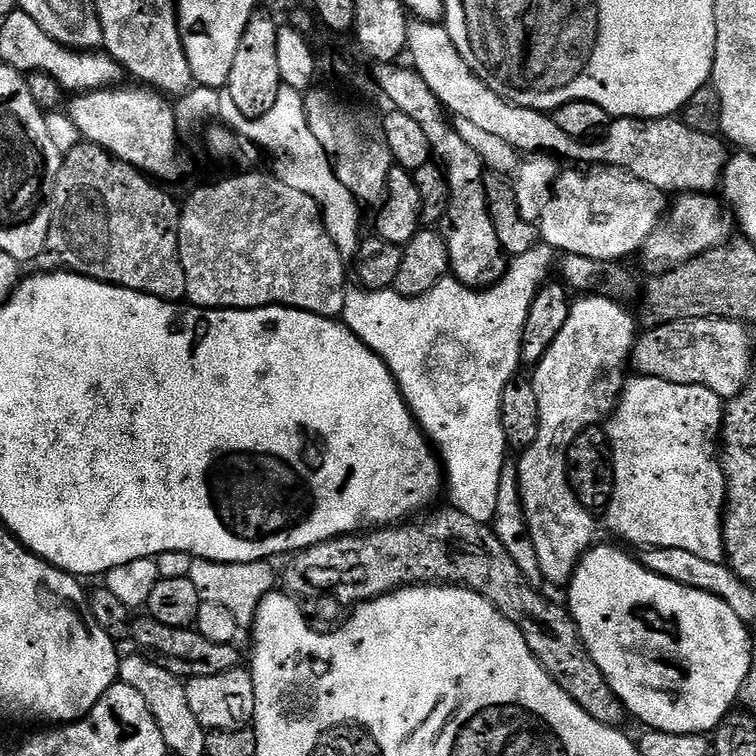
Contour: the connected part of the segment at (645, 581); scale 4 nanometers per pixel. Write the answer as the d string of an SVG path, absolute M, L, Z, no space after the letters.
M608 544L602 545L601 548L593 546L580 557L580 565L577 566L575 574L568 581L566 591L568 591L566 607L572 614L572 621L578 626L580 637L590 658L594 658L598 670L602 670L606 682L610 682L614 694L622 701L625 709L631 715L633 712L642 723L648 724L644 726L658 732L686 734L687 736L715 733L717 726L724 721L724 717L733 711L735 704L732 703L735 700L737 703L741 699L744 683L750 674L750 666L754 662L752 636L748 633L751 632L749 625L744 624L742 618L738 618L738 614L734 614L734 610L730 610L730 606L726 606L726 602L722 598L709 592L694 590L690 586L682 586L670 578L662 578L657 572L651 572L644 567L637 557L635 560L630 553L623 552L620 548L611 548Z

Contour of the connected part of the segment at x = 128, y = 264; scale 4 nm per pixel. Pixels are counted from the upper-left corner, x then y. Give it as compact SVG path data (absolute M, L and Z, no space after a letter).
M79 142L63 153L52 195L52 210L47 221L48 237L38 264L45 272L63 270L117 284L119 288L141 292L159 300L180 302L188 295L186 274L180 261L178 230L181 205L159 188L145 173L114 158L105 148Z

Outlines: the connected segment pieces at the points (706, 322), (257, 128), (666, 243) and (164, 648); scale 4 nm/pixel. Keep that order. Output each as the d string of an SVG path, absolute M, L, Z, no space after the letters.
M686 318L669 324L657 324L647 329L649 332L639 337L632 347L631 367L639 375L662 378L675 384L697 384L706 390L714 390L720 399L733 400L750 383L748 375L752 372L752 336L749 325L738 320L719 320L710 318Z
M281 86L278 90L278 99L273 108L262 118L247 121L244 136L261 144L272 155L271 171L286 186L294 190L302 190L302 194L310 194L314 202L322 210L324 225L338 250L345 258L357 255L362 241L360 234L359 200L338 180L328 156L323 152L314 135L307 126L306 110L304 109L304 96L298 90Z
M702 192L677 195L666 218L661 220L652 237L645 242L642 256L652 264L661 264L659 267L667 270L698 258L703 252L727 245L732 228L734 232L734 220L729 209L714 197Z
M141 616L141 620L140 617L133 619L131 643L136 643L140 647L137 649L158 666L170 670L170 674L181 678L210 678L210 674L226 674L226 670L241 667L240 652L235 643L210 642L210 638L202 638L195 627L162 626L162 622L153 616Z

